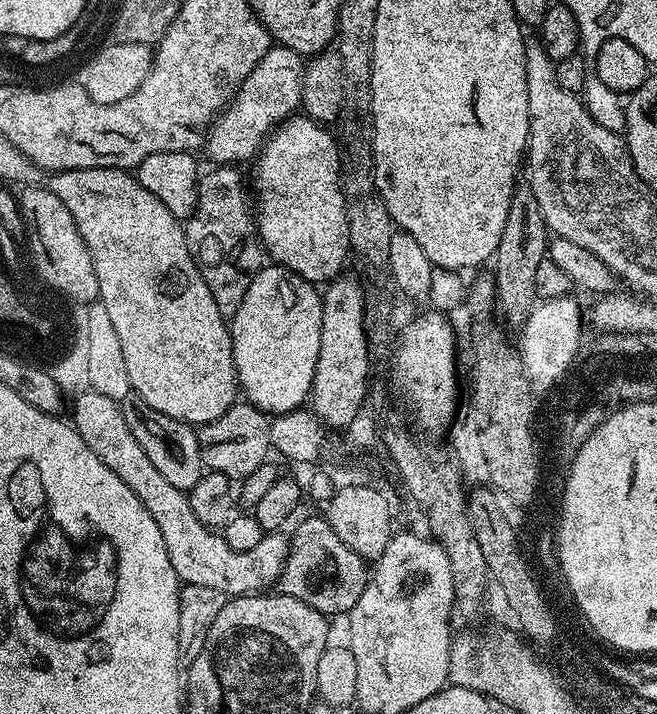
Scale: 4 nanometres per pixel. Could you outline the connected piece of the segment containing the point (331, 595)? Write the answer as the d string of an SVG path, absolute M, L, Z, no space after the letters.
M308 516L293 532L290 532L288 557L274 588L281 597L301 600L323 616L343 617L352 611L354 602L362 598L362 590L368 585L370 568L331 528L323 516Z

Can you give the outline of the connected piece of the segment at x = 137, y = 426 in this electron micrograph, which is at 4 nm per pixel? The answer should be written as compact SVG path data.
M139 398L129 399L123 409L126 426L130 426L130 434L138 438L138 446L146 450L146 458L154 462L158 474L162 474L162 478L166 478L170 486L178 486L178 490L183 492L191 492L205 471L204 463L200 460L200 437L197 429L154 410L154 406L146 406Z

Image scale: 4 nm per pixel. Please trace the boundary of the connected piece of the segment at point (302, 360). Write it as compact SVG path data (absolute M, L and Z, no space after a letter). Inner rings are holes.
M272 262L250 282L242 306L230 317L232 357L239 391L247 403L281 416L305 407L312 395L324 301L317 285Z

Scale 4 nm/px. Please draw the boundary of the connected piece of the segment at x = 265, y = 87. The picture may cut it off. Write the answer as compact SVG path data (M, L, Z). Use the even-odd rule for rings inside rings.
M279 46L269 48L246 82L240 84L232 103L208 129L206 153L213 160L213 165L236 166L241 163L239 160L251 161L277 127L301 107L305 63L305 57L299 56L294 50Z

